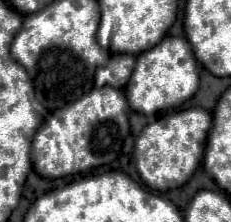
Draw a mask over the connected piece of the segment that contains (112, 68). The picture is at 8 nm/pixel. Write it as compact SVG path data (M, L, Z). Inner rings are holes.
M113 55L107 65L97 69L95 75L95 87L111 85L115 89L123 89L129 81L129 75L135 67L135 57L133 55Z

